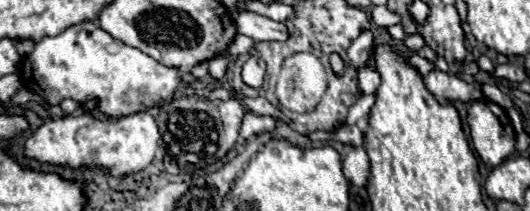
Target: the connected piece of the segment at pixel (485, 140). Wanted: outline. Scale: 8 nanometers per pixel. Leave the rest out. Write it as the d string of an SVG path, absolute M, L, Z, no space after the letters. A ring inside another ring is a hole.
M480 99L468 109L472 143L484 165L496 167L514 153L514 127L502 107Z

